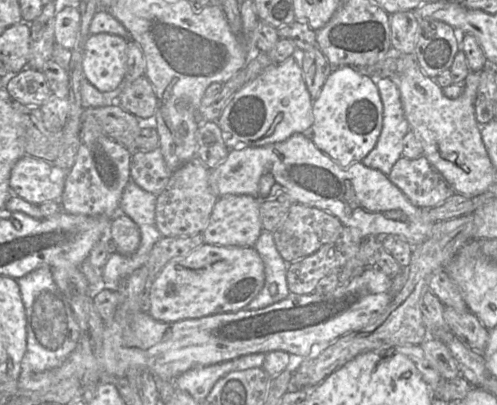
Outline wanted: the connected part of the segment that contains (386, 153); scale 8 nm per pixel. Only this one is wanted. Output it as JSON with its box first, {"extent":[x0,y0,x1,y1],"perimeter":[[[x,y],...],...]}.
{"extent":[360,78,410,175],"perimeter":[[[382,78],[376,85],[383,104],[382,129],[374,148],[360,162],[388,175],[396,161],[402,157],[402,141],[410,127],[396,82]]]}

